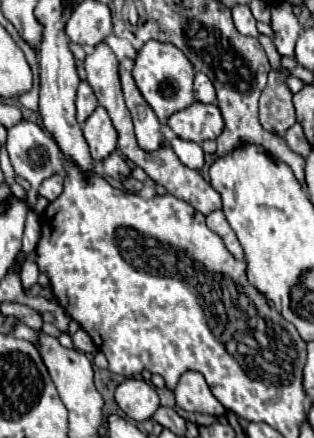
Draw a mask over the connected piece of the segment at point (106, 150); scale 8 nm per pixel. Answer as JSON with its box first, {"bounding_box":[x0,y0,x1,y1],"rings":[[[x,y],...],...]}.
{"bounding_box":[81,106,117,166],"rings":[[[97,106],[95,112],[81,124],[83,136],[89,144],[91,156],[99,166],[105,156],[109,156],[117,148],[117,132],[111,124],[111,118],[103,106]]]}

